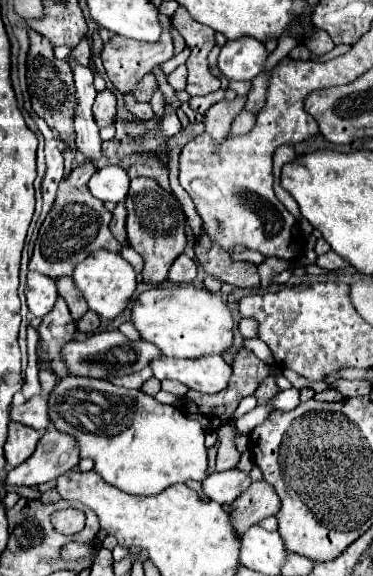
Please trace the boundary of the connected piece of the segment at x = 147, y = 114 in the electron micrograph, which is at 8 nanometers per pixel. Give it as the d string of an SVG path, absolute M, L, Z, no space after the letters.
M125 95L125 107L127 107L127 111L129 111L133 117L137 117L137 119L141 119L141 121L151 121L151 119L155 119L155 113L153 113L153 109L151 109L149 103L135 103L129 95Z

